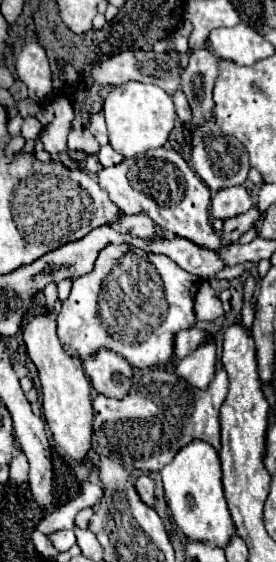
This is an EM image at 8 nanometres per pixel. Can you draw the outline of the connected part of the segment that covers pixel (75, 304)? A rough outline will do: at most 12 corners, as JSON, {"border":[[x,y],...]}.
{"border":[[109,244],[57,316],[65,352],[171,366],[199,276]]}

